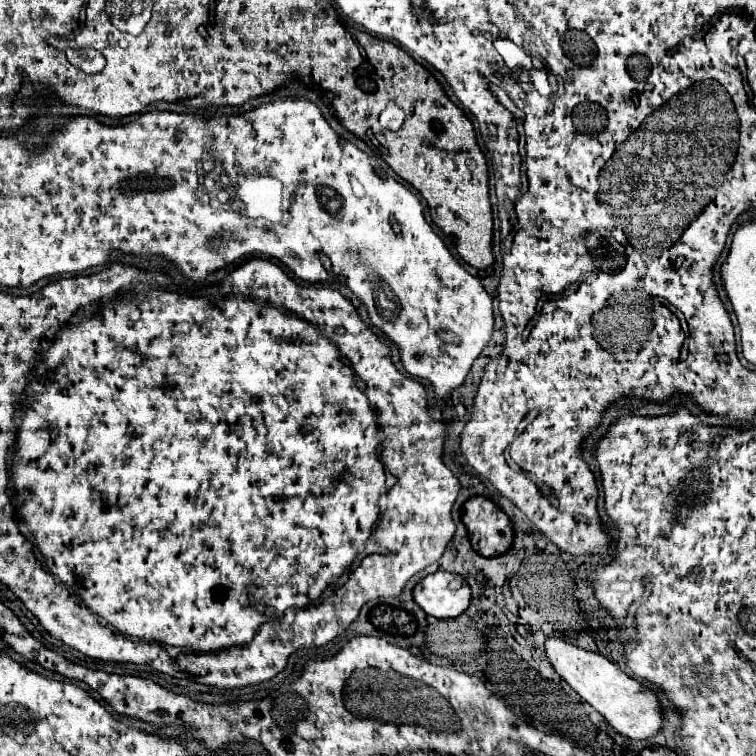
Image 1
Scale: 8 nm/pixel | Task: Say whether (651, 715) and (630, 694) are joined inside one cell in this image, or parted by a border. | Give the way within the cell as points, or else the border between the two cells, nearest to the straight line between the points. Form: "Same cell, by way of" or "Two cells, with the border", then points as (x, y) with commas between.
Same cell, by way of (642, 702)

